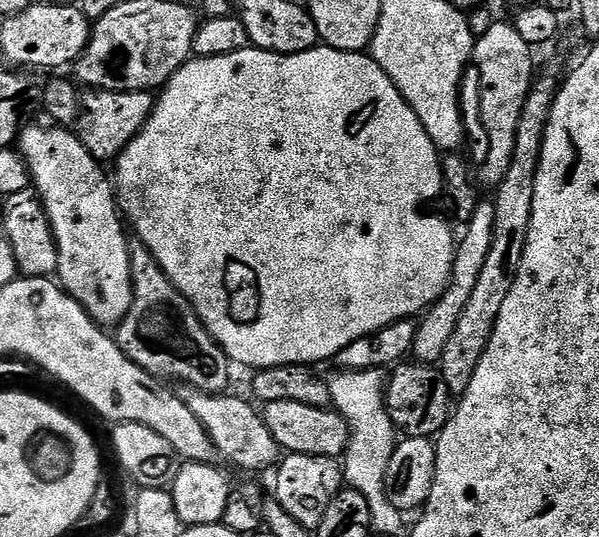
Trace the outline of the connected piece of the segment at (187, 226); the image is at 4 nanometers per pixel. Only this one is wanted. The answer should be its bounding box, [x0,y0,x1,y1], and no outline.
[113,44,457,372]

